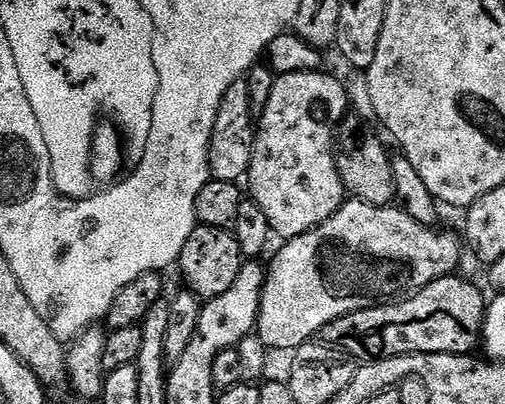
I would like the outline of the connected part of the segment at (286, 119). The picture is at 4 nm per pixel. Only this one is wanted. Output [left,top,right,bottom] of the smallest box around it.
[247,70,351,238]

